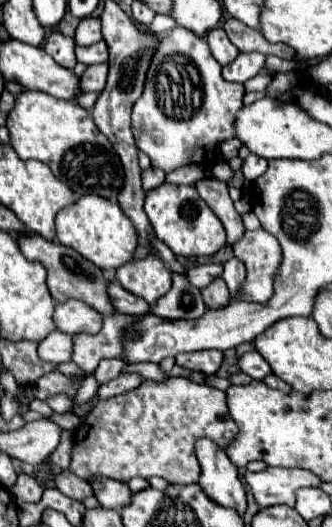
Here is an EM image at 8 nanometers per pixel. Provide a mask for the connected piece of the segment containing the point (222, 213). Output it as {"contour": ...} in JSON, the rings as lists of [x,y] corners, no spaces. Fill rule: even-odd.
{"contour":[[[208,177],[208,179],[196,181],[194,187],[200,193],[200,197],[210,205],[210,209],[216,213],[216,217],[222,221],[228,243],[234,243],[236,239],[240,239],[244,235],[244,225],[242,225],[242,217],[236,213],[232,205],[232,199],[228,195],[228,185],[224,181]]]}

